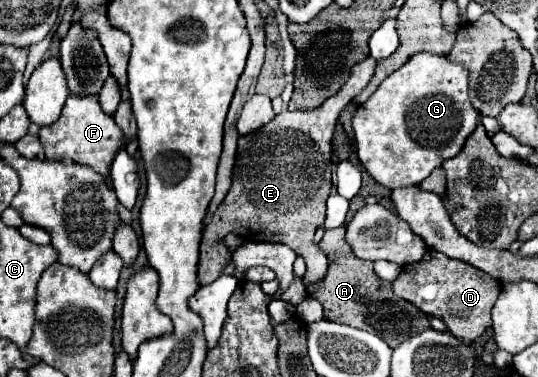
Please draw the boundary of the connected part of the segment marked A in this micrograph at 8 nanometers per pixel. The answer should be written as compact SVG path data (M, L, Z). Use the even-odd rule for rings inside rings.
M338 227L338 229L328 229L320 241L320 249L324 251L324 255L328 257L328 271L324 275L322 281L318 283L310 283L306 287L308 295L318 299L324 307L324 319L336 321L336 323L344 323L356 329L366 329L366 331L374 331L380 333L382 339L394 349L396 345L400 345L404 339L408 339L412 333L420 333L424 329L430 327L428 315L422 313L420 309L416 309L412 303L398 299L392 291L392 285L388 281L382 281L376 277L374 269L372 269L372 261L362 261L358 259L350 245L344 239L346 229ZM402 325L408 325L406 331L402 329Z

